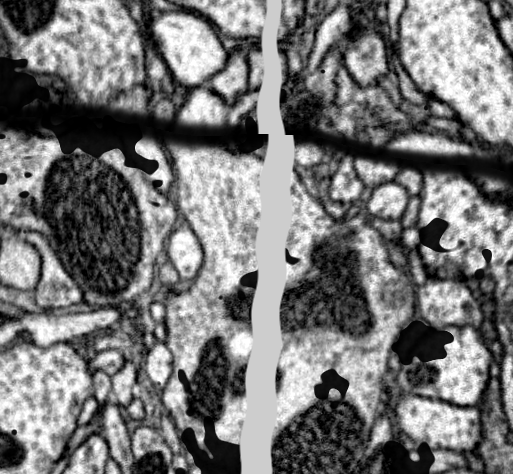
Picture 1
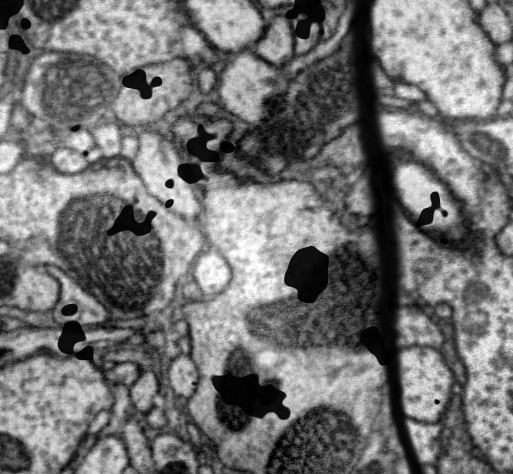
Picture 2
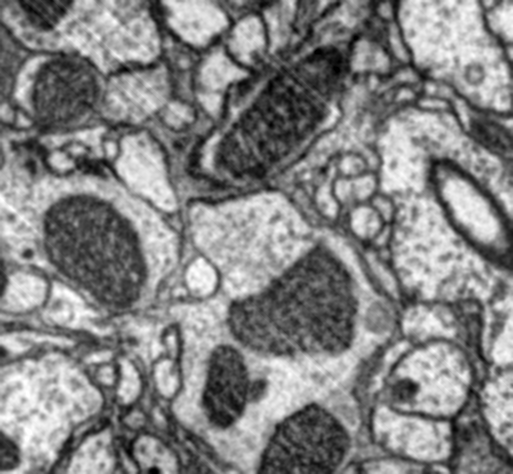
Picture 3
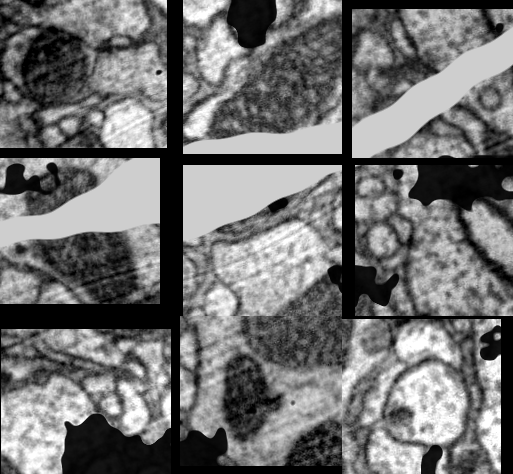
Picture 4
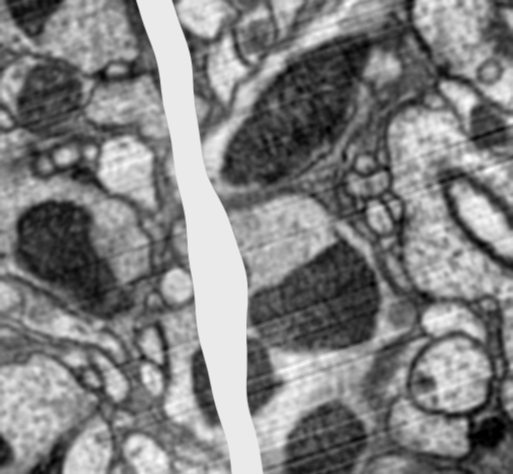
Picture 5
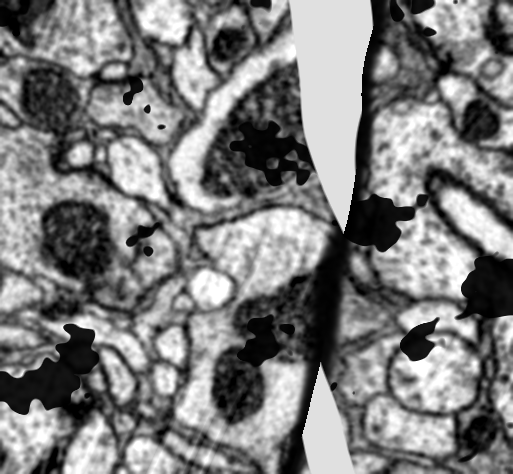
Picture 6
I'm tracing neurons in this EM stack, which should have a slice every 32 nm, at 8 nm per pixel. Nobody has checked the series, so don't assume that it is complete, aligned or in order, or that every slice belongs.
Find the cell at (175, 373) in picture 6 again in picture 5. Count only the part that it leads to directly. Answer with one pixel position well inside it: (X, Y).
(151, 376)

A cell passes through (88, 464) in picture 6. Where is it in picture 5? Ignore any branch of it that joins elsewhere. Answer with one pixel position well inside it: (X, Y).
(90, 457)

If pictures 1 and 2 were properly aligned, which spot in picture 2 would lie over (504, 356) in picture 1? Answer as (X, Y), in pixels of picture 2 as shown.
(468, 376)

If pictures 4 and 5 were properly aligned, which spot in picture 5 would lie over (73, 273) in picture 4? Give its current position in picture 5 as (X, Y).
(54, 280)

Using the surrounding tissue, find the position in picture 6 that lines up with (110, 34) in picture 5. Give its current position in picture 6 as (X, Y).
(103, 36)

